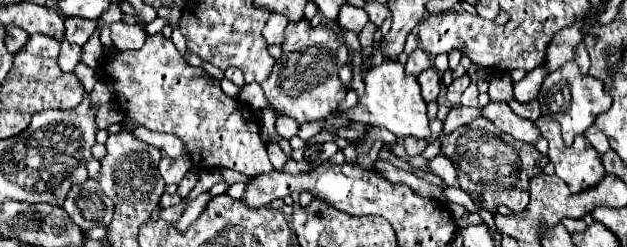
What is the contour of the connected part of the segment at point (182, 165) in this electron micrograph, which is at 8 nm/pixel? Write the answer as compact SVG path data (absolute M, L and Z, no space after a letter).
M166 156L160 160L158 170L162 178L166 180L166 184L178 184L184 178L184 174L190 170L190 166L192 166L190 158L168 158Z

